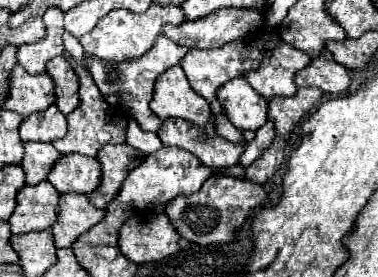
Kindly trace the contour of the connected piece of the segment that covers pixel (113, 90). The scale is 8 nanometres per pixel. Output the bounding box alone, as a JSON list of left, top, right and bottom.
[85,35,189,133]

